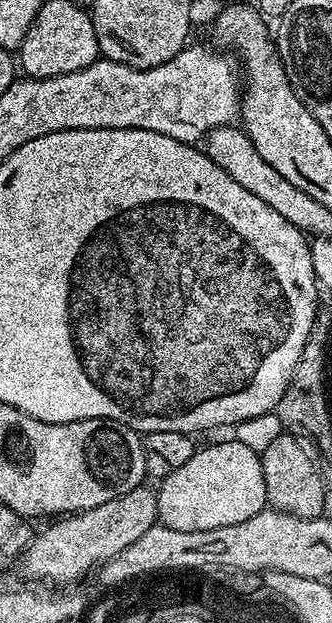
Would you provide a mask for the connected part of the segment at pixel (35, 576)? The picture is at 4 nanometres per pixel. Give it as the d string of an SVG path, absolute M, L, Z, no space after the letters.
M147 484L139 485L118 499L110 499L110 503L102 503L102 507L83 509L79 515L61 516L49 524L53 524L49 529L40 529L19 558L23 576L32 583L49 581L47 584L52 587L68 587L71 581L82 580L107 559L126 551L134 539L157 524L157 490L148 488Z

